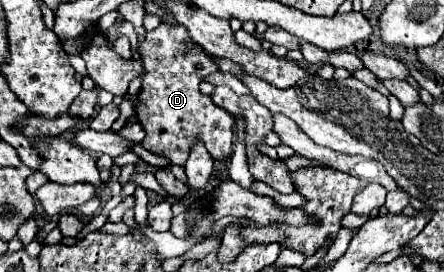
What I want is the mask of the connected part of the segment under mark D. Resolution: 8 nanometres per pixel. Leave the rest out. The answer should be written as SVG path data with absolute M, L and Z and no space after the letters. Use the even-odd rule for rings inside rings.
M160 25L158 29L146 33L144 41L138 45L138 53L146 69L146 75L142 79L142 89L134 103L136 119L146 131L146 139L142 141L142 145L152 153L170 159L174 165L184 165L194 137L200 135L208 153L214 159L226 159L232 155L234 119L230 113L224 113L224 109L212 105L208 95L202 95L198 91L202 77L217 72L218 66L198 45L194 45L196 49L192 53L174 51L172 61L168 59L168 63L164 65L164 47L172 45L174 31L186 31L186 29L182 25L176 27Z

